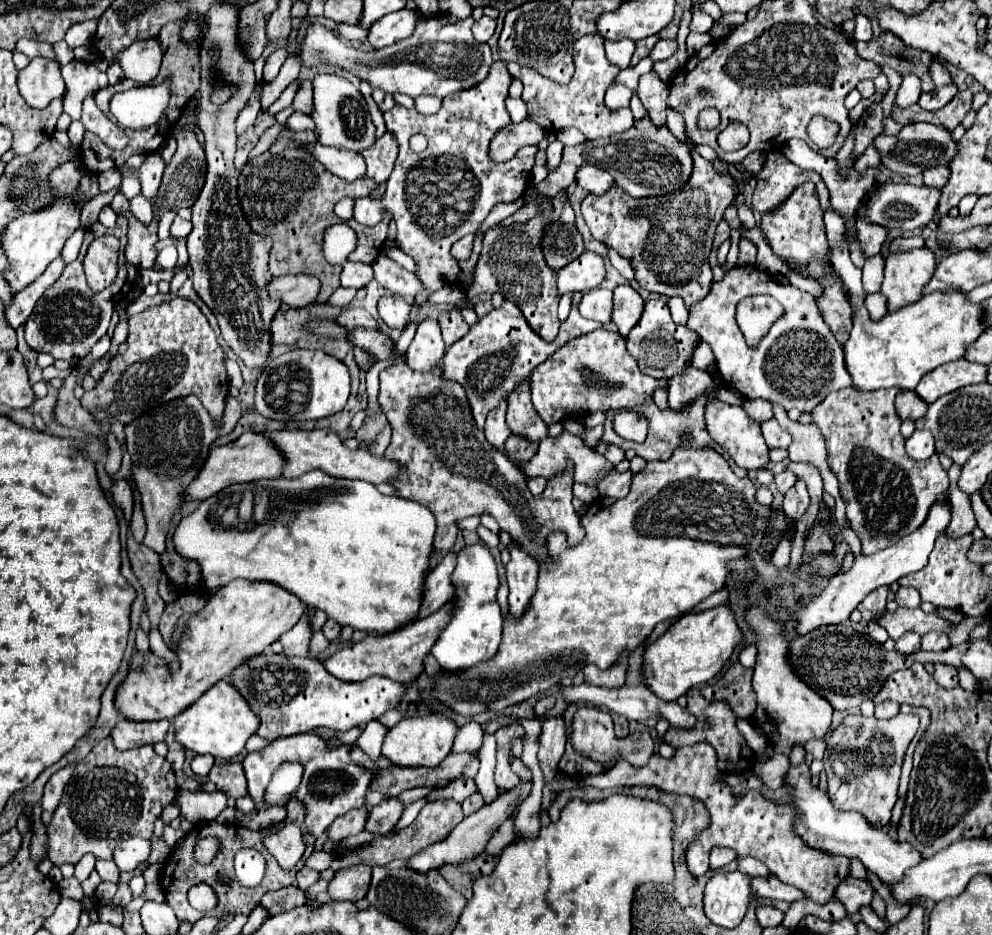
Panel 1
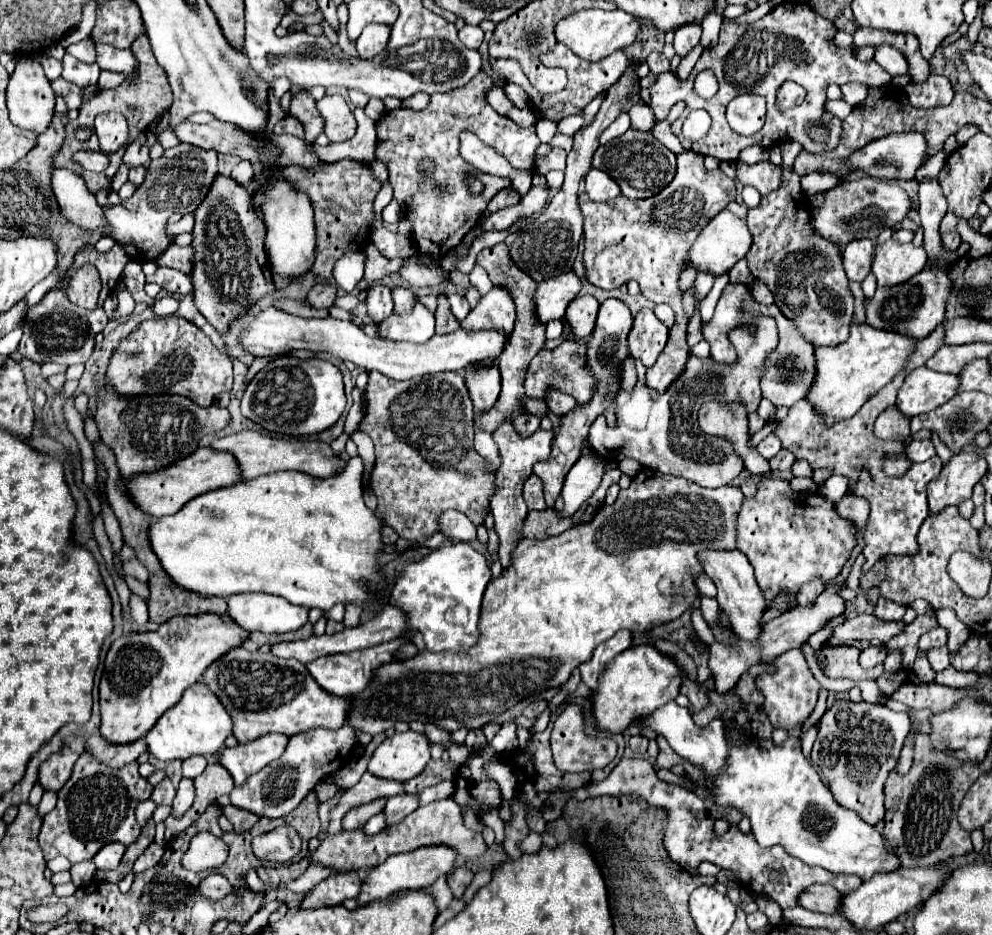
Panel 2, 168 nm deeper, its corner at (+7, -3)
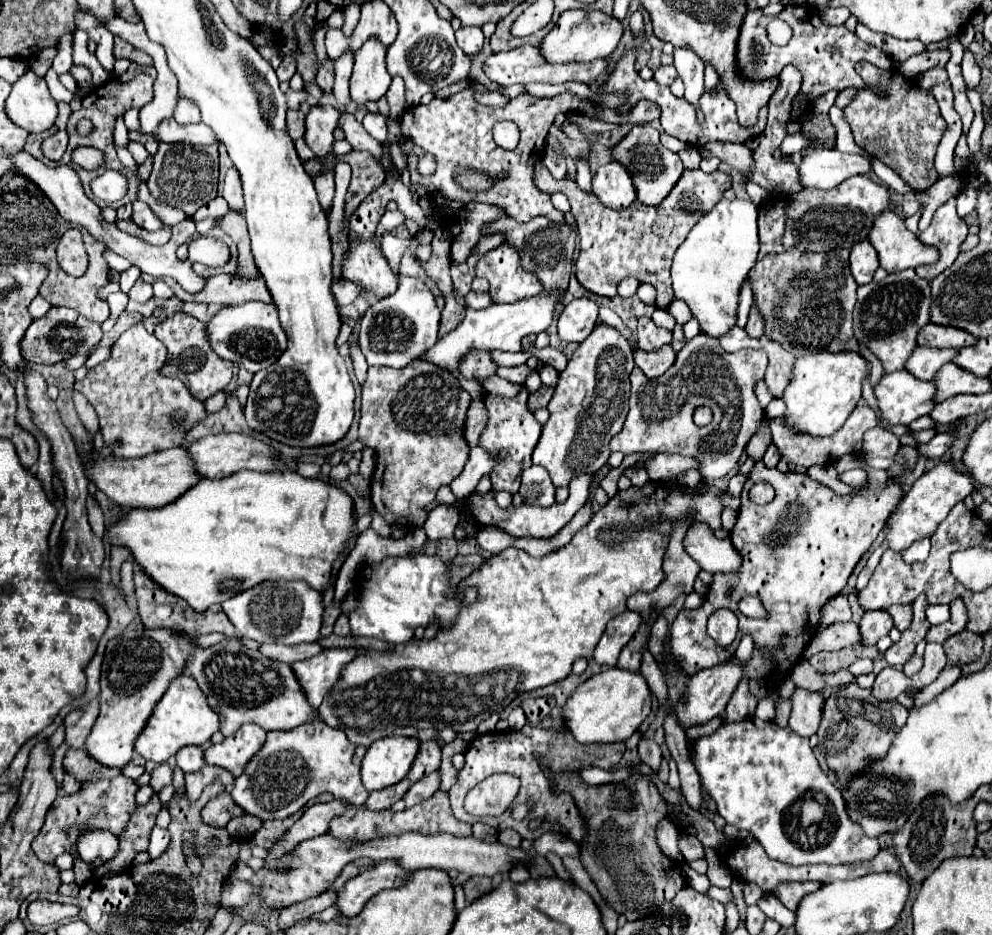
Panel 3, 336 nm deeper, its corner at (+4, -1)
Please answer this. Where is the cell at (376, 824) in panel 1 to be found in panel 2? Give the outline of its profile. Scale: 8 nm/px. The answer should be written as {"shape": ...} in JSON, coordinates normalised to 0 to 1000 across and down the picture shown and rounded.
{"shape":[[[402,848],[398,852],[392,852],[388,859],[388,878],[390,882],[398,882],[402,878],[406,878],[412,870],[416,870],[420,863],[420,852],[414,852],[410,848]]]}

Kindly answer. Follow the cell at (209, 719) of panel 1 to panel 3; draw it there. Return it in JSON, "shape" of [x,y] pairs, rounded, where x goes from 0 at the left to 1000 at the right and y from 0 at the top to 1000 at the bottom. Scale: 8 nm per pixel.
{"shape":[[[185,718],[171,728],[167,741],[157,752],[153,765],[147,771],[147,778],[143,780],[143,784],[135,795],[135,803],[149,814],[165,816],[177,807],[179,799],[198,797],[198,793],[202,797],[208,797],[214,784],[220,782],[220,778],[222,778],[220,765],[212,760],[208,748],[204,748],[204,739],[200,739],[200,733],[196,730],[196,726],[192,726],[192,722],[188,722]]]}

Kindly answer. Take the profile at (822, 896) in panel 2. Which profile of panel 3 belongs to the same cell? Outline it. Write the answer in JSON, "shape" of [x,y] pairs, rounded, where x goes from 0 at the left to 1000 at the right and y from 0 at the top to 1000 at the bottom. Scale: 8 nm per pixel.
{"shape":[[[786,944],[782,951],[780,951],[780,959],[784,959],[784,964],[798,972],[804,970],[808,957],[815,957],[817,953],[823,953],[827,949],[827,944]]]}

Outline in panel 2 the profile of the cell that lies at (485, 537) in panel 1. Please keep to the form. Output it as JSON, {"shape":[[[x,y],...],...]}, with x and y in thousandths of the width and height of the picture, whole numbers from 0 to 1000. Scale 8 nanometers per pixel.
{"shape":[[[451,547],[445,553],[443,559],[445,559],[443,568],[447,568],[455,576],[463,576],[463,579],[469,579],[469,581],[479,581],[481,579],[479,561],[463,547]]]}

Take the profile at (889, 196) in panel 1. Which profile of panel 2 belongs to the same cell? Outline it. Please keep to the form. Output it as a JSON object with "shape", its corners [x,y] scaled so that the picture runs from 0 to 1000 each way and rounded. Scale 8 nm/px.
{"shape":[[[870,189],[864,194],[848,194],[842,202],[832,206],[830,221],[818,224],[818,243],[832,256],[840,260],[854,262],[862,256],[882,258],[892,243],[904,245],[906,239],[916,230],[918,213],[912,202],[904,196],[892,196],[880,189]]]}

